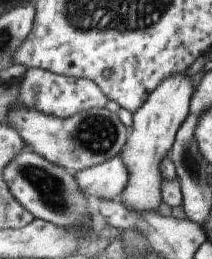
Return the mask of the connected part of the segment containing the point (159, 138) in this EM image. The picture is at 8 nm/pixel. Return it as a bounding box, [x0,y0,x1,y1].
[118,73,192,213]

